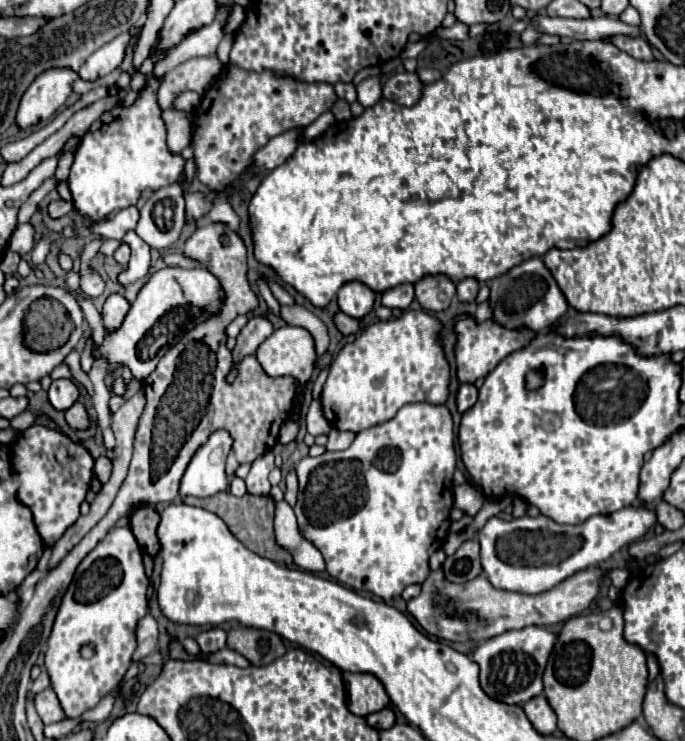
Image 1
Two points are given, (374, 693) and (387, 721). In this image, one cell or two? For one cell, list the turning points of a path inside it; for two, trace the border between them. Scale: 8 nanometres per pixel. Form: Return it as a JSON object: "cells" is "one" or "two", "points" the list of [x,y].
{"cells":"two","points":[[365,718],[368,715],[371,715],[372,713],[376,713],[376,711],[381,711],[386,707],[390,707]]}

